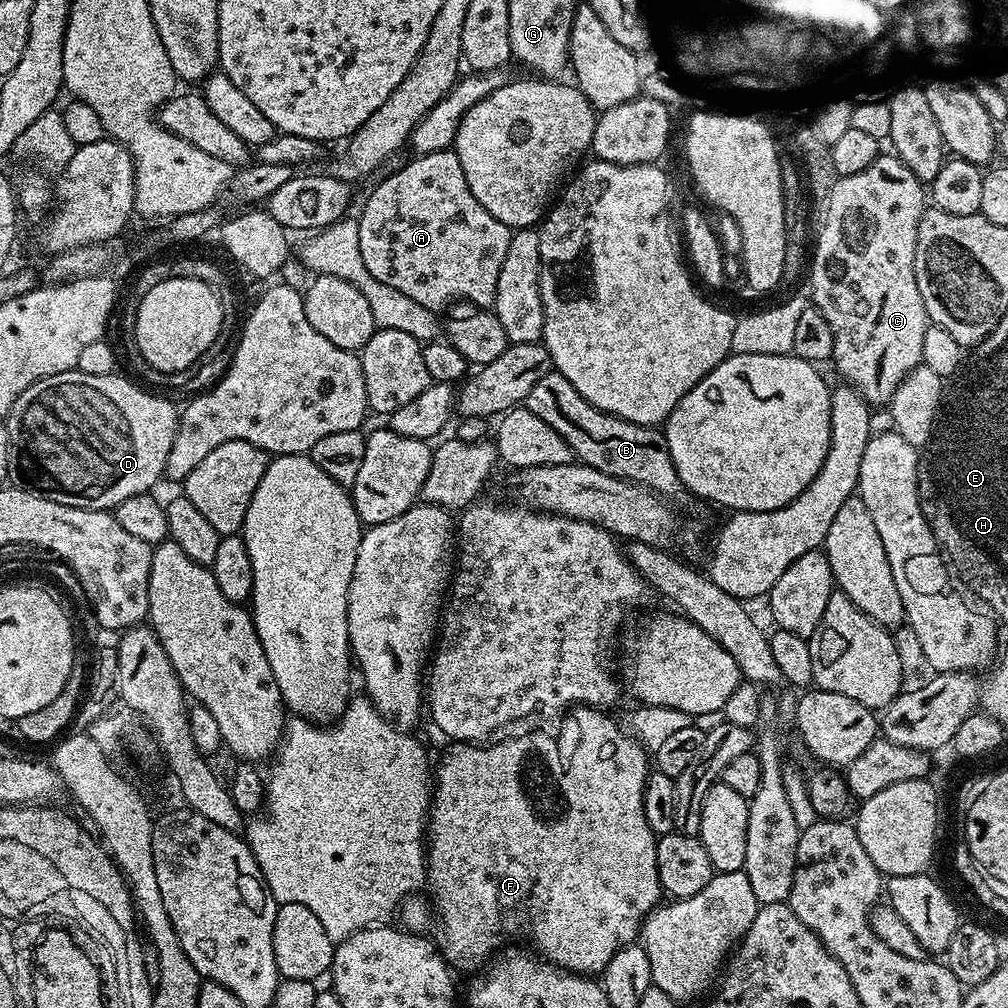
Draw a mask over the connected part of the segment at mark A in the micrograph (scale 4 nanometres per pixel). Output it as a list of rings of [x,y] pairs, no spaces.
[[[454,151],[413,155],[411,159],[369,194],[358,215],[358,250],[362,250],[366,270],[378,282],[402,290],[406,298],[414,298],[423,308],[444,310],[459,298],[472,303],[477,310],[491,309],[496,302],[498,274],[502,271],[513,229],[494,218],[471,193]]]

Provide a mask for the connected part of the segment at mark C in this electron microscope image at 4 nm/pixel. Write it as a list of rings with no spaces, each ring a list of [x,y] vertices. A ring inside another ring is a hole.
[[[894,154],[877,155],[871,167],[859,172],[854,176],[842,176],[836,181],[826,199],[828,213],[824,216],[824,225],[820,228],[820,237],[815,237],[814,251],[810,256],[810,276],[812,272],[812,294],[810,300],[814,307],[826,318],[830,330],[834,334],[833,352],[831,363],[836,363],[840,376],[845,385],[854,388],[856,393],[869,405],[884,406],[891,401],[892,397],[900,390],[901,384],[912,375],[915,368],[922,364],[922,341],[926,339],[926,330],[930,326],[926,306],[922,302],[922,294],[918,294],[918,282],[914,274],[914,254],[918,242],[918,224],[926,211],[926,188],[925,185],[900,161]]]

